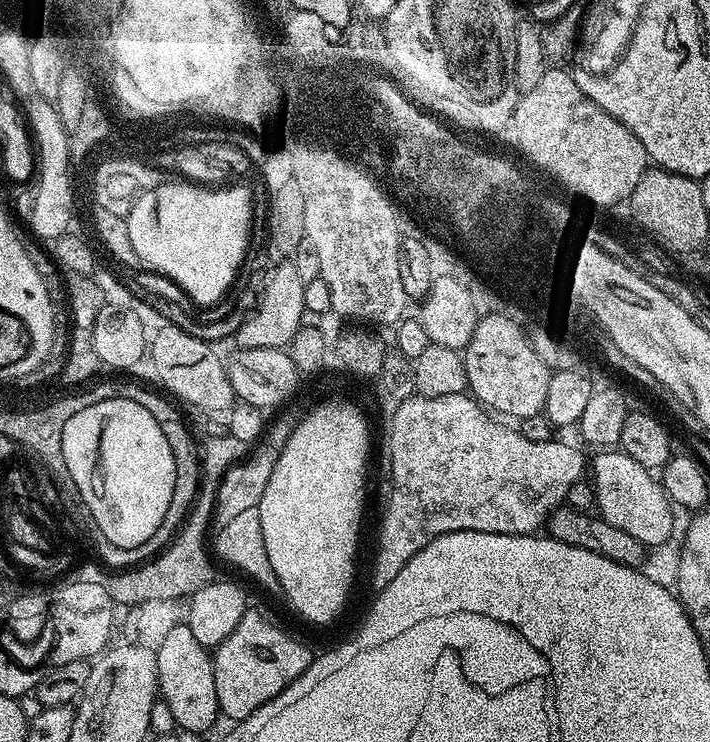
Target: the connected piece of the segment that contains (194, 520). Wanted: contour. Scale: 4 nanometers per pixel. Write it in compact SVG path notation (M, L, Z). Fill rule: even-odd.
M226 430L219 434L212 434L206 443L207 456L201 464L200 491L196 503L192 506L187 520L181 529L172 538L171 542L151 560L145 560L135 570L125 571L125 576L117 578L110 584L113 601L124 603L124 606L133 606L142 602L180 602L191 597L193 592L202 590L202 586L212 583L212 560L210 555L210 528L214 520L214 505L216 503L216 488L220 480L232 465L244 459L250 451L250 445L234 438ZM208 552L209 556L208 557ZM184 596L184 597L183 597ZM182 599L182 600L180 600Z

